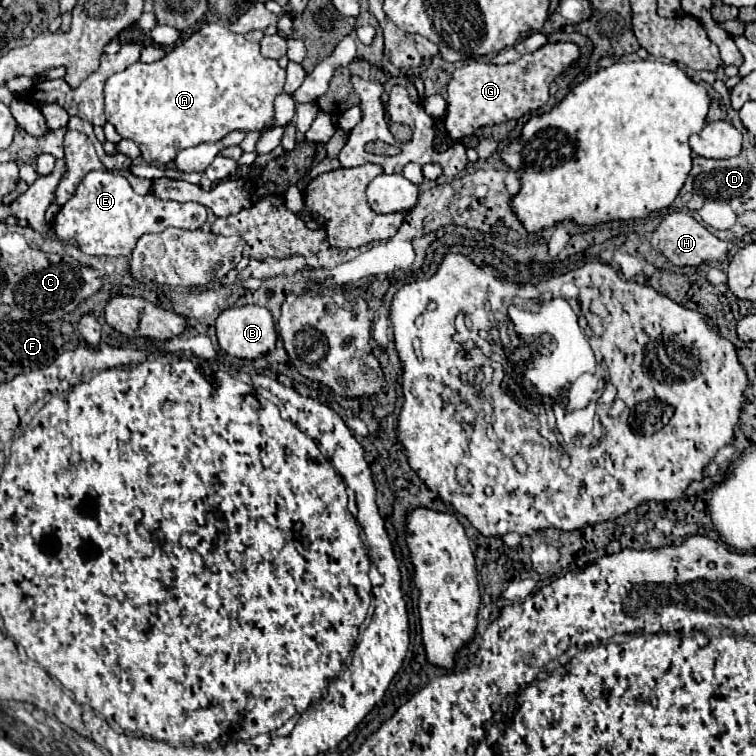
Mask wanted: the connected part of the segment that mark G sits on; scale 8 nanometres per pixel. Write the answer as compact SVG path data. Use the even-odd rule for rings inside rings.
M547 43L541 49L523 55L507 65L491 65L479 61L467 61L455 67L447 85L447 115L445 129L449 137L461 139L473 135L483 125L507 123L521 119L523 115L541 109L549 101L549 85L579 59L579 47L575 43Z

